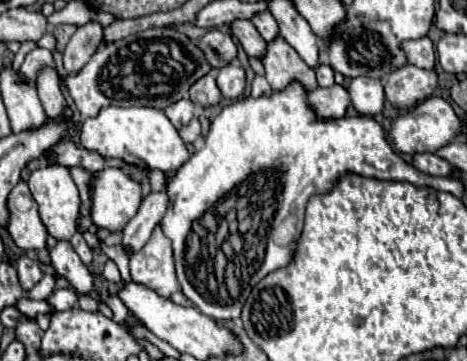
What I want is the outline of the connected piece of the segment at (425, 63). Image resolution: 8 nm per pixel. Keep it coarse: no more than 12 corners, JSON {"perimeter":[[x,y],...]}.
{"perimeter":[[428,37],[404,43],[408,61],[420,69],[436,67]]}

